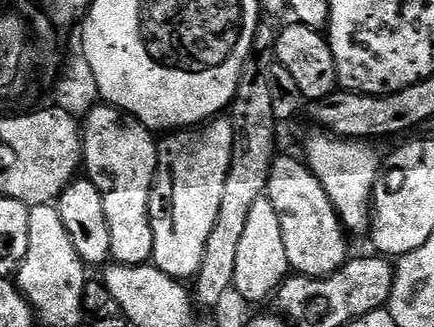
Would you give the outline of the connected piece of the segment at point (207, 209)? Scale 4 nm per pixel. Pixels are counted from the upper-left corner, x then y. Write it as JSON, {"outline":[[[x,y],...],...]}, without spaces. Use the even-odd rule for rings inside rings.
{"outline":[[[217,115],[195,127],[177,129],[159,138],[156,154],[156,174],[148,204],[150,227],[154,231],[154,251],[151,264],[168,277],[175,277],[184,283],[195,278],[202,267],[202,255],[206,255],[206,239],[218,219],[218,206],[222,203],[222,187],[230,171],[230,159],[234,147],[234,127],[227,116]]]}

